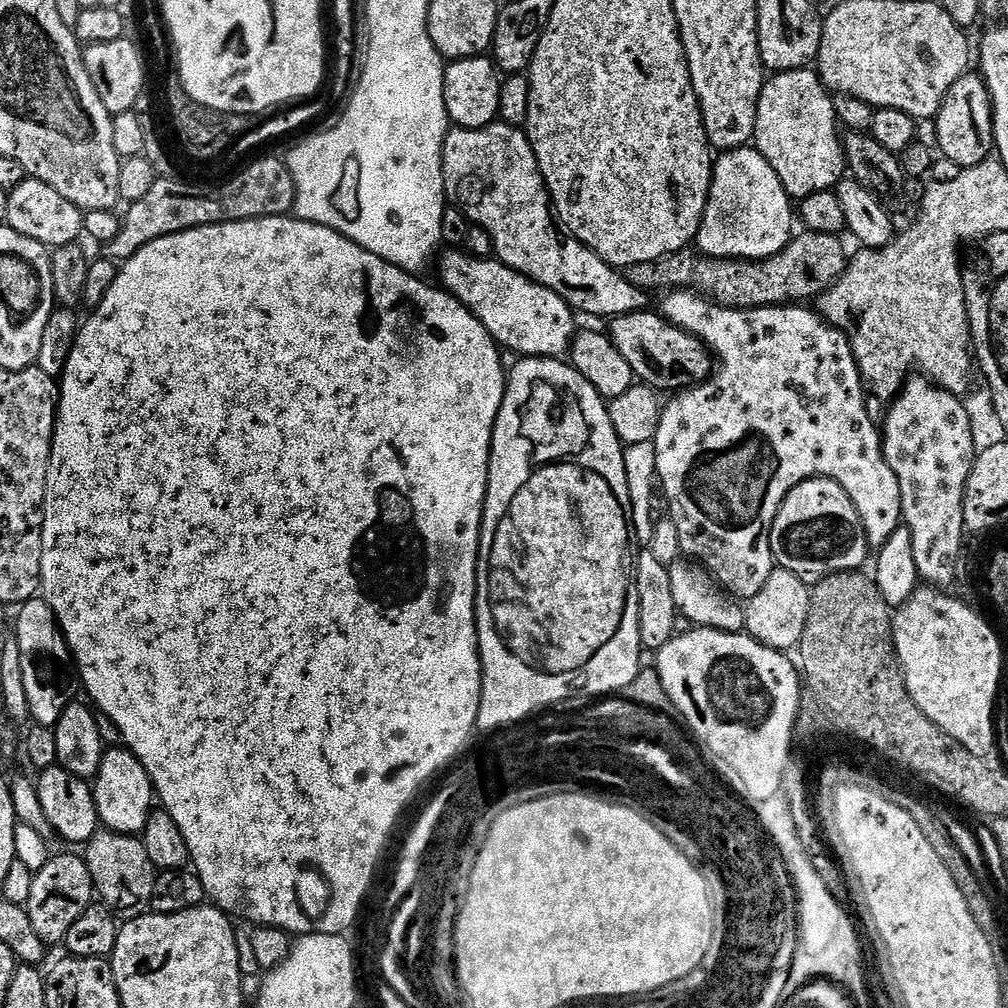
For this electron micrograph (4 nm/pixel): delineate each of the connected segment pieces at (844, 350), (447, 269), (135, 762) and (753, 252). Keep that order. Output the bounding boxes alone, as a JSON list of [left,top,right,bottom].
[[654,290,902,602],[438,250,578,358],[94,747,154,834],[703,147,794,260]]

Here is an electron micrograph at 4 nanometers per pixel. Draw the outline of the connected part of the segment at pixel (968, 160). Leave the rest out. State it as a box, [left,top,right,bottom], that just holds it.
[935,73,994,170]

